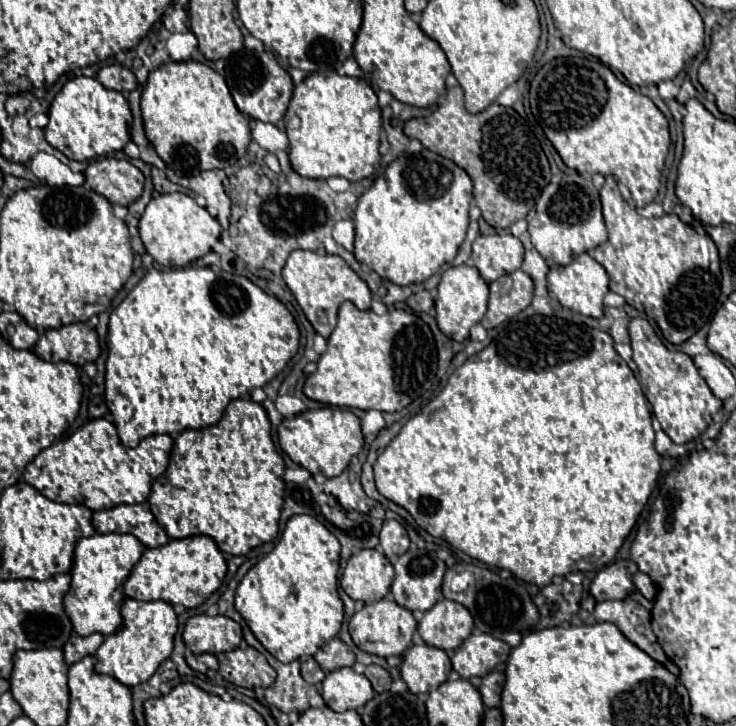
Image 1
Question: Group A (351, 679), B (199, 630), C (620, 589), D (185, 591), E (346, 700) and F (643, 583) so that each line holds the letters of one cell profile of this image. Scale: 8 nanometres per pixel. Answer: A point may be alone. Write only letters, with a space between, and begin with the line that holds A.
A E
B
C
D
F

